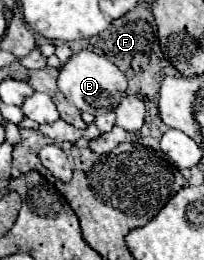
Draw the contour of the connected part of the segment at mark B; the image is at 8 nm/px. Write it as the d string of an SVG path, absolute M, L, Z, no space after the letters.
M81 50L81 52L73 54L67 64L63 64L63 68L59 72L59 78L57 78L57 86L59 86L61 94L71 104L75 104L81 112L89 112L93 116L99 116L99 114L115 110L119 106L119 102L125 98L127 78L105 56L97 56L91 50Z

